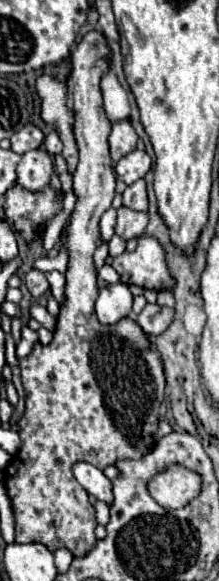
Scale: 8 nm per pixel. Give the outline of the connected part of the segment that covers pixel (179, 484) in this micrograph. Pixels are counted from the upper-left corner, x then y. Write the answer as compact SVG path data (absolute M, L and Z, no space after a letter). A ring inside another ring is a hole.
M168 465L148 481L148 491L154 501L166 509L180 509L196 499L202 491L202 477L184 465Z

